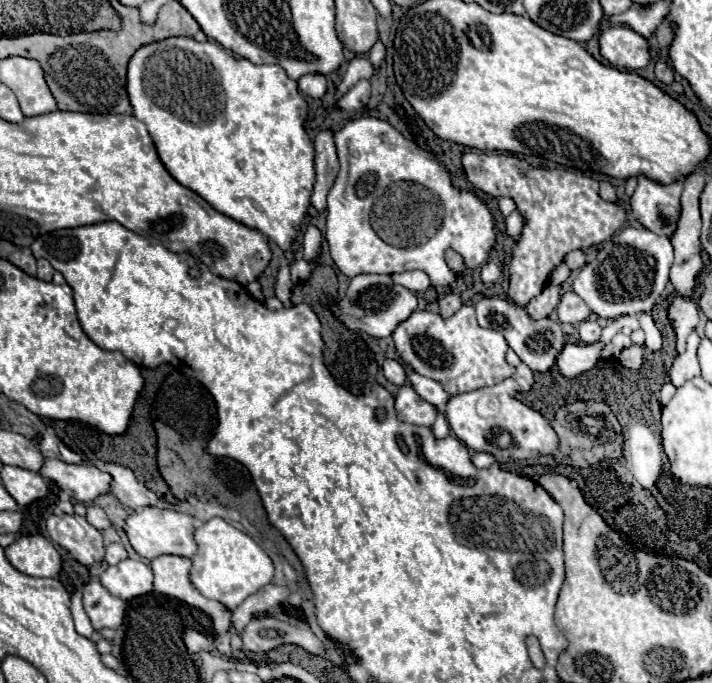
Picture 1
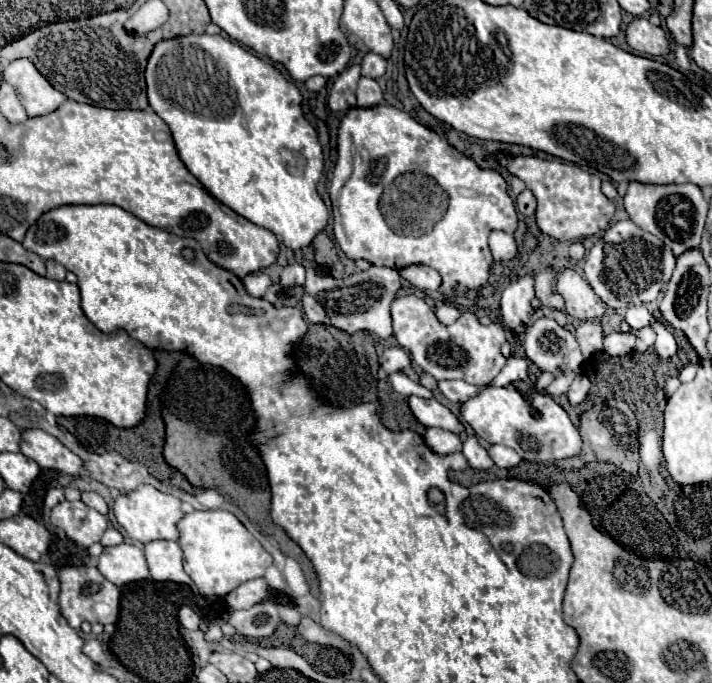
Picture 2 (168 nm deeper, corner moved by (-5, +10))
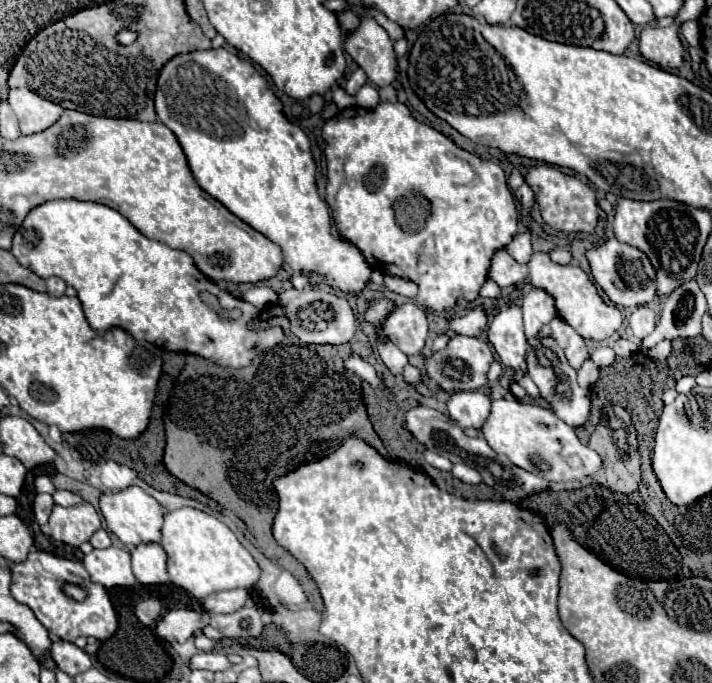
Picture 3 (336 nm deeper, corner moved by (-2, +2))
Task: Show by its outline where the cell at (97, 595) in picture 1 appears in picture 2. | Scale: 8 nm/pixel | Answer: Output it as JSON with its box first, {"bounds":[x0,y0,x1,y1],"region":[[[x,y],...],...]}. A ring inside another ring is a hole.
{"bounds":[57,565,119,629],"region":[[[89,565],[89,567],[61,567],[57,569],[59,579],[61,579],[61,595],[59,595],[59,605],[61,605],[61,613],[67,617],[69,625],[73,629],[79,629],[79,625],[83,621],[89,623],[115,623],[119,617],[119,589],[107,581],[97,567]]]}

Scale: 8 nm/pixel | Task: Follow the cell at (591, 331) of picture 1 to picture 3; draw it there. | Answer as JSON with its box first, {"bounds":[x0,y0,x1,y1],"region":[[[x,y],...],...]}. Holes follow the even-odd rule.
{"bounds":[548,317,590,369],"region":[[[558,317],[552,319],[548,325],[550,325],[550,335],[562,347],[570,367],[580,369],[580,365],[590,357],[586,341],[578,333],[574,333],[574,329],[570,329],[570,325],[566,325],[566,321],[562,321]]]}

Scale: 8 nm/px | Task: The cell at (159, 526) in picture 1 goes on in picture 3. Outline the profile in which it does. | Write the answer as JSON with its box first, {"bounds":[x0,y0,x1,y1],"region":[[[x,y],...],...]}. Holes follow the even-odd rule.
{"bounds":[100,485,164,549],"region":[[[138,485],[126,487],[122,491],[114,491],[114,493],[102,493],[100,513],[104,515],[108,529],[130,549],[136,547],[138,543],[158,543],[158,537],[162,537],[160,527],[162,527],[164,511],[160,503]]]}

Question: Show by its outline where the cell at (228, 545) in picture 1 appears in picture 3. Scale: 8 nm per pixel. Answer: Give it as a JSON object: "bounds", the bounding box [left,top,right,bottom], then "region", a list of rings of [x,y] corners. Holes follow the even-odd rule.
{"bounds":[162,507,260,601],"region":[[[180,507],[166,511],[162,525],[162,541],[168,561],[168,577],[174,585],[190,591],[198,601],[206,595],[226,589],[252,589],[260,577],[260,567],[252,555],[240,545],[236,535],[210,513],[198,511],[194,507]]]}

